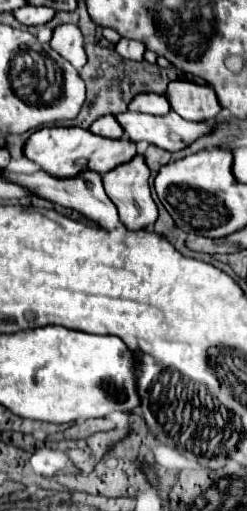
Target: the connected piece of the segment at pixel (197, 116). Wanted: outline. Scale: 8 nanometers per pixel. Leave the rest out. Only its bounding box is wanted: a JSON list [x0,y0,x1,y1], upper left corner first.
[168,80,222,122]

